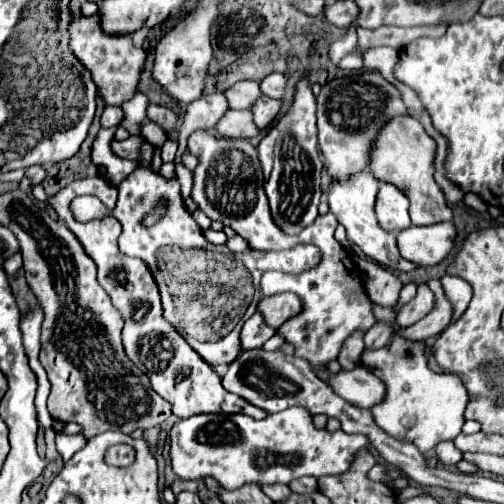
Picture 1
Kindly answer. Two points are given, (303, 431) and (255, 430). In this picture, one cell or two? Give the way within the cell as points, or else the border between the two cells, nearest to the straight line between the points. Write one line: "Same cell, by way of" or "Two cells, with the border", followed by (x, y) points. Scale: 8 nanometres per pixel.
Same cell, by way of (281, 415)

